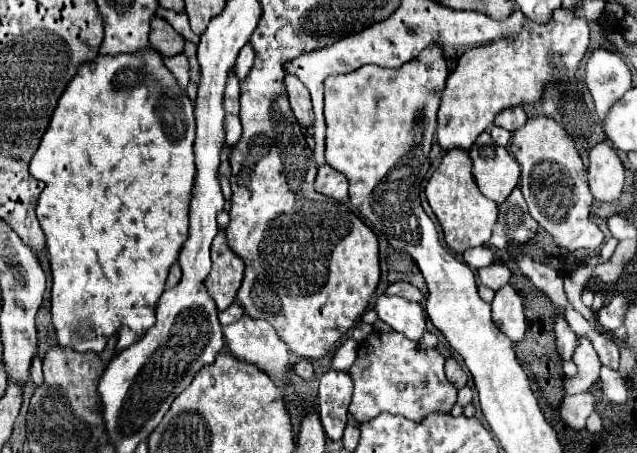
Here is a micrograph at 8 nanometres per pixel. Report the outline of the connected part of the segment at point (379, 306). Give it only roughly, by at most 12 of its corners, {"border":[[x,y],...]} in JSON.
{"border":[[379,296],[373,308],[395,332],[419,342],[425,308],[399,296]]}

